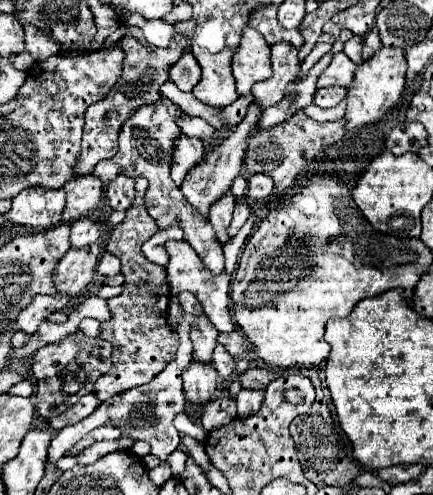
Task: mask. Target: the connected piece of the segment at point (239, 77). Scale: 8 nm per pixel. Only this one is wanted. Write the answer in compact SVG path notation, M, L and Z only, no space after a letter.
M251 26L243 30L241 44L233 54L233 76L239 94L247 94L255 82L267 80L271 76L269 44Z

